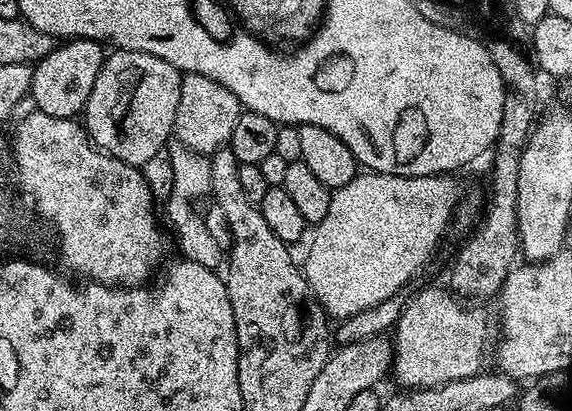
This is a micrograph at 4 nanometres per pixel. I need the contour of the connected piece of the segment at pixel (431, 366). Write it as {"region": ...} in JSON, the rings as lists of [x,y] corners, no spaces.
{"region":[[[427,287],[403,304],[401,317],[393,328],[393,375],[395,371],[400,388],[436,387],[449,381],[461,381],[480,374],[484,370],[483,362],[492,358],[497,346],[496,316],[483,308],[486,306],[472,305],[443,287]]]}

